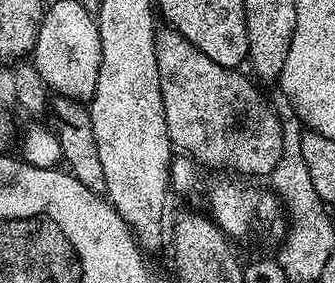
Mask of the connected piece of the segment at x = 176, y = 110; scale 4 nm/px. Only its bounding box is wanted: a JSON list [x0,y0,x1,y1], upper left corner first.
[156,28,282,179]

